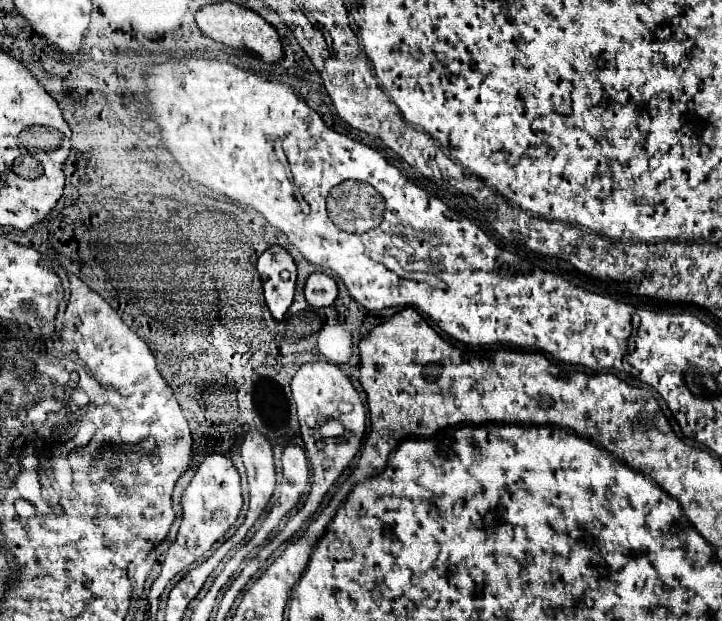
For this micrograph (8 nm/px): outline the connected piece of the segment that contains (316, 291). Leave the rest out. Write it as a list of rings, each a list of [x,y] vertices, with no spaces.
[[[313,273],[305,285],[305,299],[315,309],[329,307],[337,299],[337,283],[327,273]]]

